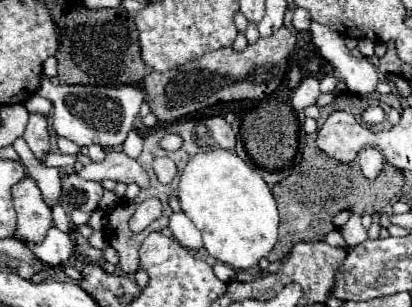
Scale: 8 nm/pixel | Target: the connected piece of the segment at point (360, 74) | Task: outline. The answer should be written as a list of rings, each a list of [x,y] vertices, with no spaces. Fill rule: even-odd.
[[[313,22],[311,34],[321,56],[331,62],[333,68],[341,74],[351,94],[365,96],[369,92],[375,92],[379,78],[377,68],[369,62],[369,58],[355,58],[345,46],[345,38],[323,24]]]

